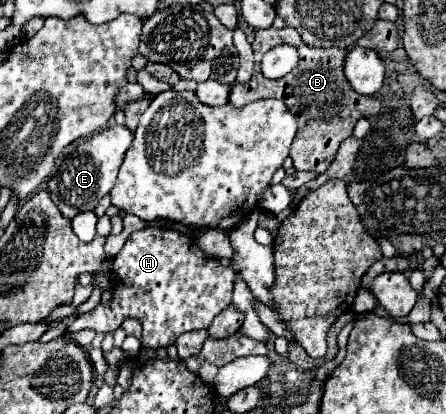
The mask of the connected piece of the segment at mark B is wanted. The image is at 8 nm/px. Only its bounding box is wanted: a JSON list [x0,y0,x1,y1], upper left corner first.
[228,26,380,174]

